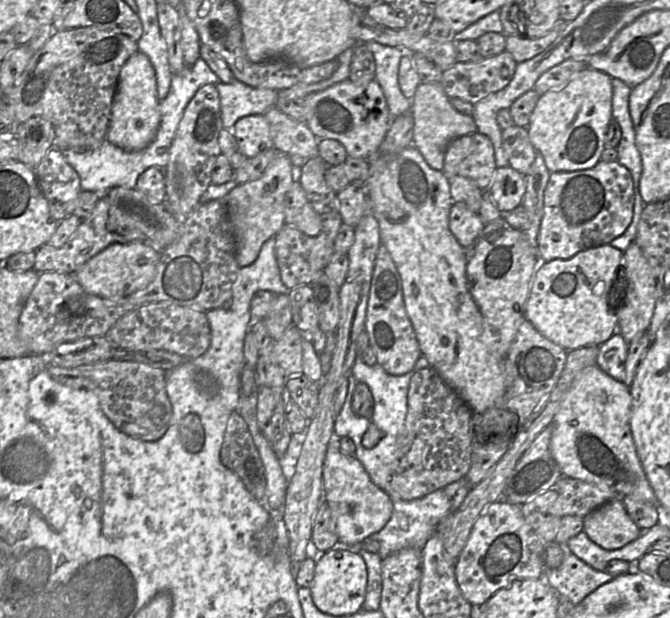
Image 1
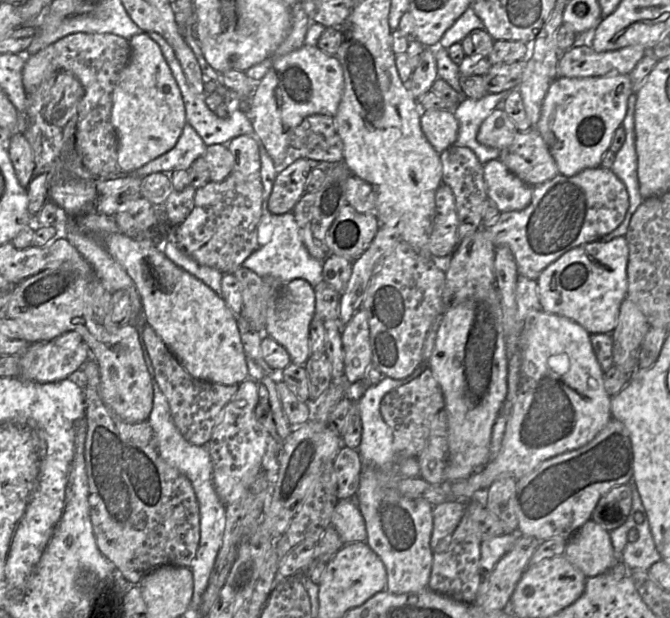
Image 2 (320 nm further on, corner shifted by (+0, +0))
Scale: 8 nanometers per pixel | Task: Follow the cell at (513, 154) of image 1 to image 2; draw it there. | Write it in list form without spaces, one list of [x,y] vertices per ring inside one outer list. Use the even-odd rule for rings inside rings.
[[[496,108],[482,122],[477,141],[483,146],[503,150],[513,142],[518,129],[504,109]]]

